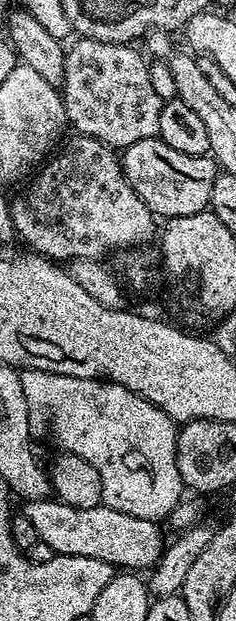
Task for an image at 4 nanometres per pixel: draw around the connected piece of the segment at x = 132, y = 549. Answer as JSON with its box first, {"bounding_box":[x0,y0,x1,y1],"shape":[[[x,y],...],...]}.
{"bounding_box":[24,497,164,572],"shape":[[[49,497],[27,501],[24,513],[36,528],[38,541],[48,544],[56,554],[92,556],[92,560],[104,560],[108,565],[126,572],[146,572],[158,562],[164,549],[158,522],[128,516],[128,512],[116,512],[116,508],[108,508],[105,504],[78,508]]]}

